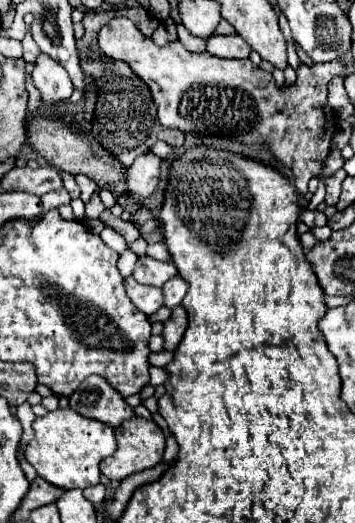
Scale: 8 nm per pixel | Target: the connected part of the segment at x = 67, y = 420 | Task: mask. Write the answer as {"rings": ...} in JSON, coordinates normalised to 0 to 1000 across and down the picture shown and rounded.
{"rings":[[[161,782],[138,786],[127,797],[104,797],[93,805],[99,836],[70,851],[70,878],[99,893],[115,916],[172,935],[245,935],[279,924],[285,901],[279,885],[301,870],[324,866],[324,828],[318,816],[228,797],[206,782]]]}

